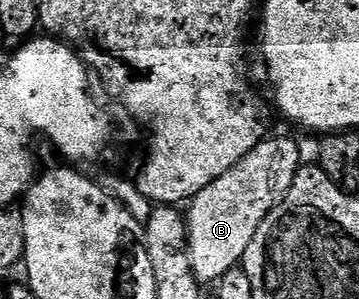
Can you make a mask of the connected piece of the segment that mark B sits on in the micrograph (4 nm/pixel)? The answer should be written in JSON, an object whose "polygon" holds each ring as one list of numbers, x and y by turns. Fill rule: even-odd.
{"polygon":[[266,136,231,171,219,175,215,183,203,187,187,205,187,240,191,267,198,282,217,283,221,277,244,262,247,247,263,219,287,195,298,169,303,164,301,149,289,137]]}

